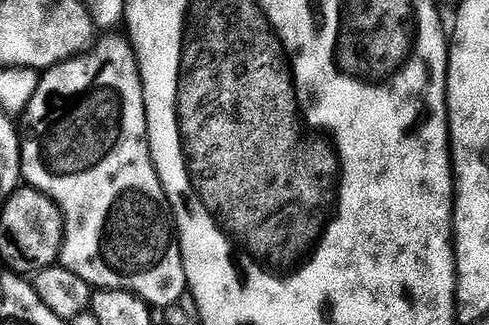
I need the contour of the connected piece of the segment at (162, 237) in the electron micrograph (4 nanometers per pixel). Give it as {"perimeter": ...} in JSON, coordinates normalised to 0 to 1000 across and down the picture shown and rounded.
{"perimeter":[[[235,95],[221,98],[221,114],[196,123],[176,157],[145,172],[121,200],[106,203],[80,240],[80,265],[63,311],[43,351],[43,468],[39,514],[43,545],[61,578],[100,600],[129,655],[129,788],[127,825],[155,840],[180,880],[200,889],[254,889],[276,902],[311,945],[323,938],[358,938],[382,902],[378,834],[354,738],[354,671],[346,640],[346,612],[333,585],[329,538],[317,523],[311,443],[301,434],[301,345],[292,302],[292,246],[284,228],[284,188],[276,175],[276,148],[258,111],[241,114]]]}

